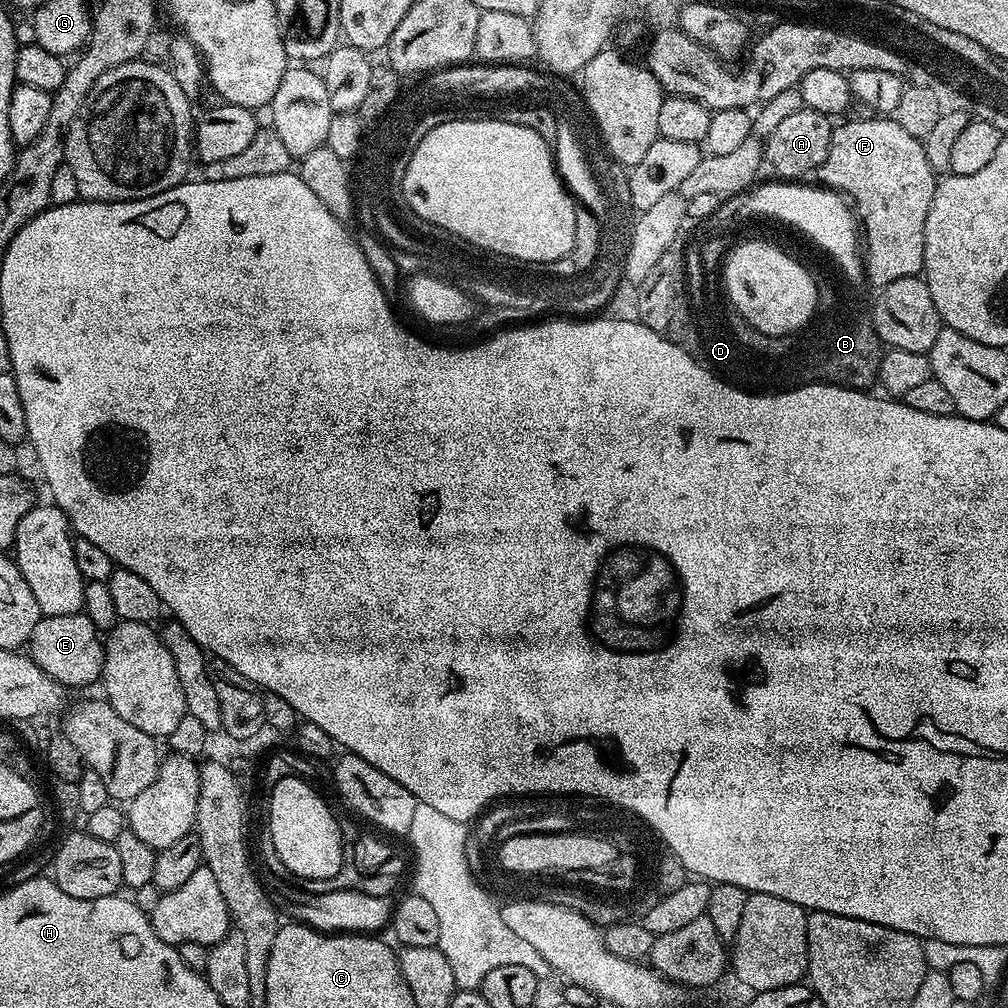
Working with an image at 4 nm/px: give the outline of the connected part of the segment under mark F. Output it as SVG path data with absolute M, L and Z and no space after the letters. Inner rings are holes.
M872 119L876 120L852 120L841 128L840 125L833 127L830 154L826 154L826 162L822 162L814 176L821 180L819 183L825 189L843 194L854 205L855 215L862 225L863 243L868 243L867 283L873 289L881 290L900 278L921 275L924 266L926 214L930 214L930 202L934 198L938 176L932 171L930 162L926 162L926 150L921 141L906 134L906 130L902 130L895 119Z

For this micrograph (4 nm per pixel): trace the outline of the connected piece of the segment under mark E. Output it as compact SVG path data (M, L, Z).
M83 612L46 616L34 626L26 645L27 655L47 676L63 684L65 689L88 688L103 674L104 643L99 628Z

